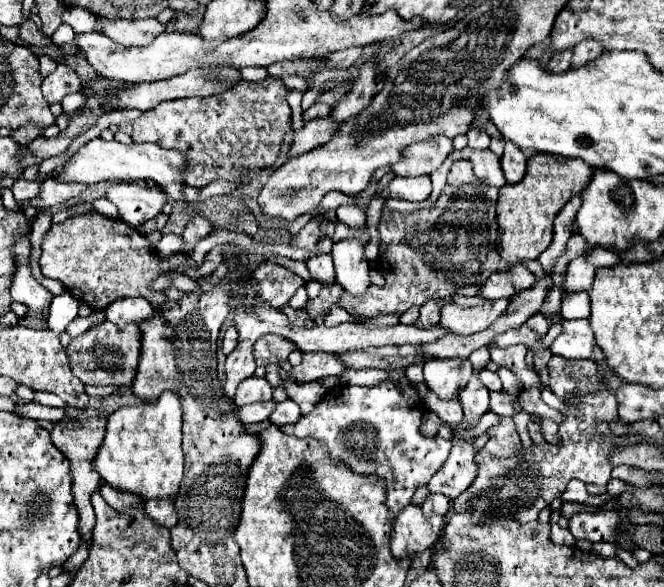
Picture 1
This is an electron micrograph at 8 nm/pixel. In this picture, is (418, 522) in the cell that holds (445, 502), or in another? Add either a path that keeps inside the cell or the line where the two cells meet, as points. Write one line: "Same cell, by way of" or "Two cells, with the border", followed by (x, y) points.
Two cells, with the border (421, 507), (421, 510), (423, 511), (423, 514), (425, 514), (425, 516), (431, 517), (432, 515), (441, 515), (444, 517)

